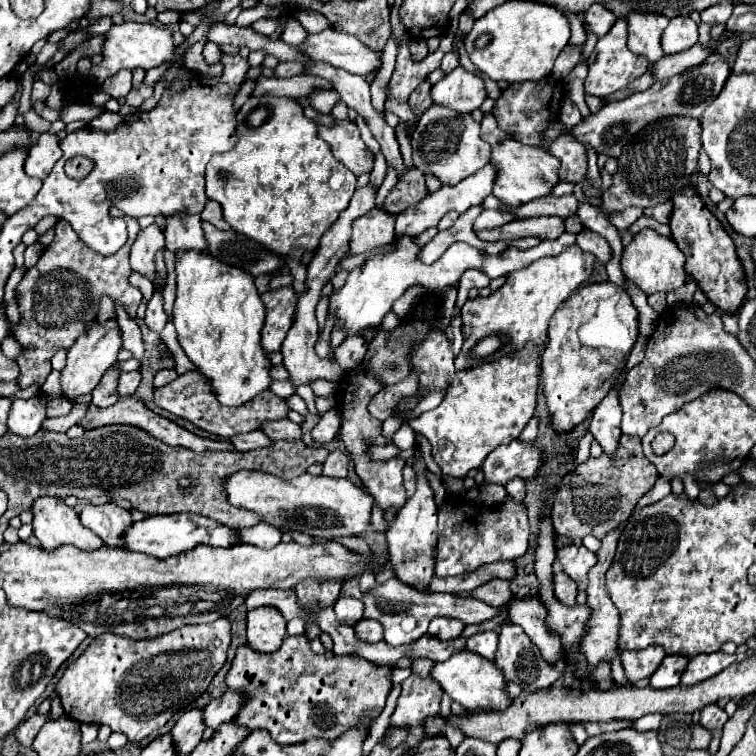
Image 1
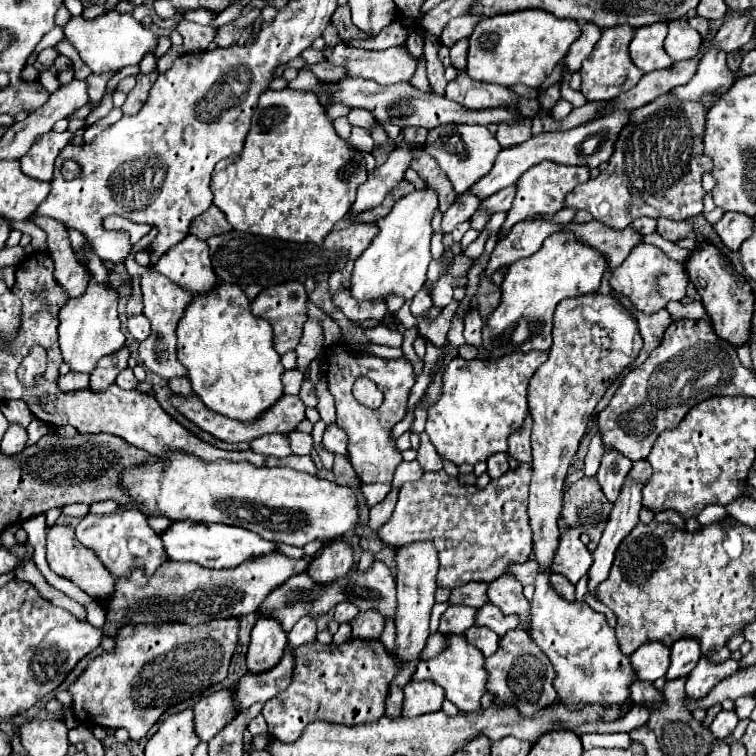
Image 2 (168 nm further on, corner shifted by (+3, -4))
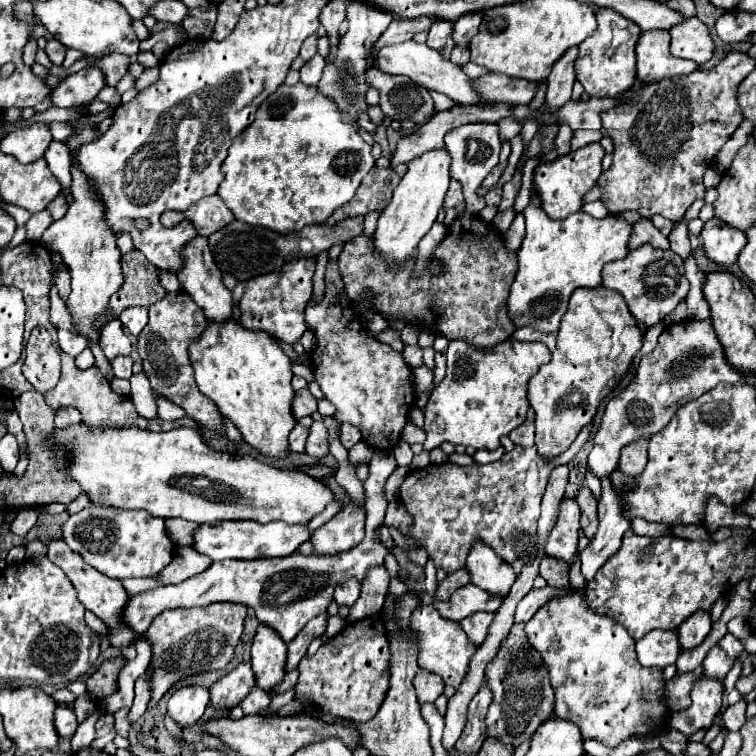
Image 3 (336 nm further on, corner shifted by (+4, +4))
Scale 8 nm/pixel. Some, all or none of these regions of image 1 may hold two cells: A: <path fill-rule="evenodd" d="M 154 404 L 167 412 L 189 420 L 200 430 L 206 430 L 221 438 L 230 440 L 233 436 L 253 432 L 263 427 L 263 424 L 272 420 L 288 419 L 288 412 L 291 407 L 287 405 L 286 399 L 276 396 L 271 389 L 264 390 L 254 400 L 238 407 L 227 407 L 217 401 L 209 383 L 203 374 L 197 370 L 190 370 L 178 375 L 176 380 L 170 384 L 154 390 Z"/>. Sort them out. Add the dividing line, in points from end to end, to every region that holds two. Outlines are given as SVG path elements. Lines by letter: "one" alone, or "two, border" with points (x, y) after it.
A: one

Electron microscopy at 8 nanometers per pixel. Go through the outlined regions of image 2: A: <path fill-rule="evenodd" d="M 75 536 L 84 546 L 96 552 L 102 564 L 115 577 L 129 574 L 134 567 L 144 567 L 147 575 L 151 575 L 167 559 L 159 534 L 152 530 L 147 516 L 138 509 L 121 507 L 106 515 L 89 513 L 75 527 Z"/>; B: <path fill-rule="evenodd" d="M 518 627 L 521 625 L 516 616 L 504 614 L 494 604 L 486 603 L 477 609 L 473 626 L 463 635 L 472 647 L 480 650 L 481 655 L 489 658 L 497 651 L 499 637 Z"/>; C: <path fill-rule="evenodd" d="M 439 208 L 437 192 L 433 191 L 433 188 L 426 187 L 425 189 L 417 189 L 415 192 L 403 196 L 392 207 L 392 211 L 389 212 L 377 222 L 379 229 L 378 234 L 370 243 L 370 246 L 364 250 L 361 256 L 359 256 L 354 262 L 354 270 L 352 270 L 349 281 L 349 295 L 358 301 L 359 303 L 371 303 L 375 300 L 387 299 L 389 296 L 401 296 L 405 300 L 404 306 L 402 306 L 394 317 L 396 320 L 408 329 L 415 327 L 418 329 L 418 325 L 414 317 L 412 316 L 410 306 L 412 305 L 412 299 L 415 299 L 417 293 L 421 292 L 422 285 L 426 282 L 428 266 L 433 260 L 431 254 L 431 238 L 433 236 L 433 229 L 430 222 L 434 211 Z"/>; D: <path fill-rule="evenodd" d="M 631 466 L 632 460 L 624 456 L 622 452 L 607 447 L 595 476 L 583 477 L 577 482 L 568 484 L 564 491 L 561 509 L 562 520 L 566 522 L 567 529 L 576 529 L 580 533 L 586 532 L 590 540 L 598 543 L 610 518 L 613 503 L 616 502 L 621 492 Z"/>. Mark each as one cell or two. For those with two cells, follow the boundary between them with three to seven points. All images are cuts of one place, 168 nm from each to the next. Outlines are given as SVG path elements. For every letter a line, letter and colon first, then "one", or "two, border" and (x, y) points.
A: one
B: two, border (473, 625), (489, 627), (499, 636)
C: one
D: two, border (595, 475), (603, 493), (613, 502)

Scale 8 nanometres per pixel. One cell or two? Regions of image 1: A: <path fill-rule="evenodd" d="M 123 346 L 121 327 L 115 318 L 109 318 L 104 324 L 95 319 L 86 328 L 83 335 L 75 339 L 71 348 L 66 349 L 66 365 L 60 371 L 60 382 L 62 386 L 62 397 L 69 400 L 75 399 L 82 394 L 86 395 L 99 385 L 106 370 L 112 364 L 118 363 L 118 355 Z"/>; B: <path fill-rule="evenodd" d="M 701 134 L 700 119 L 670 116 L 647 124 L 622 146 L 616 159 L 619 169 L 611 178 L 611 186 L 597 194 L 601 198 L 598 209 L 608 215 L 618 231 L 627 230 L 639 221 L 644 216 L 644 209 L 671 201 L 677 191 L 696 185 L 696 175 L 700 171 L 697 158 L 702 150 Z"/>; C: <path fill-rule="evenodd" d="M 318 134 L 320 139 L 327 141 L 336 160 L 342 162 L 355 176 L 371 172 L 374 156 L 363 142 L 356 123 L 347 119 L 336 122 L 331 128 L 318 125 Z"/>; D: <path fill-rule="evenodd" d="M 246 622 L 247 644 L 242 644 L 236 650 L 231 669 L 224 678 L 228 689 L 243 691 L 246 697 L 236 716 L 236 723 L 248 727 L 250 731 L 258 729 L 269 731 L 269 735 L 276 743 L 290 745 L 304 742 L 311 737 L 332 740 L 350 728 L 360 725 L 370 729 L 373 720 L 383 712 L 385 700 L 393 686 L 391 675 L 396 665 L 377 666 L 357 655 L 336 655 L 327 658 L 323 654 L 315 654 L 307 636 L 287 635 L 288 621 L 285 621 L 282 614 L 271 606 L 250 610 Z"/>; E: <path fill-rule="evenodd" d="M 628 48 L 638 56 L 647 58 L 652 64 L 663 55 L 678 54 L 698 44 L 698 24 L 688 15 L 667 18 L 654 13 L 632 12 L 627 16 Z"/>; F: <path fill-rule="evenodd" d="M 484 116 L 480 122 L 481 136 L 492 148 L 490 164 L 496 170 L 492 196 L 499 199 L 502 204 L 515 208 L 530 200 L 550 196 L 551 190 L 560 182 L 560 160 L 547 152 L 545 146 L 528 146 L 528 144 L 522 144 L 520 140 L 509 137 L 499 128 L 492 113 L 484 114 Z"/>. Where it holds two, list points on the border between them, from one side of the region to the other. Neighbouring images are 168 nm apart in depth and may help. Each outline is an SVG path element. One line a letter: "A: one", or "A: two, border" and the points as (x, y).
A: one
B: two, border (644, 208), (629, 206), (621, 211), (611, 212), (608, 215)
C: one
D: two, border (287, 636), (282, 640), (282, 644), (270, 653), (257, 651), (246, 644)
E: two, border (670, 19), (663, 29), (660, 38), (660, 45), (664, 54)
F: one

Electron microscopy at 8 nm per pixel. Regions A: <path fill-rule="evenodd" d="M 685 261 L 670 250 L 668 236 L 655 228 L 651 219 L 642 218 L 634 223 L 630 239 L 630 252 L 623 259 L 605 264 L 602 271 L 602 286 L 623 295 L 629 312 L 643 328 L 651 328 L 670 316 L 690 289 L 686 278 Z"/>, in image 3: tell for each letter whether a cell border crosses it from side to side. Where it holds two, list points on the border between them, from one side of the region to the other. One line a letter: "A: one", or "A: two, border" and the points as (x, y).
A: two, border (630, 249), (639, 247), (643, 243), (648, 243), (660, 249), (669, 249)

